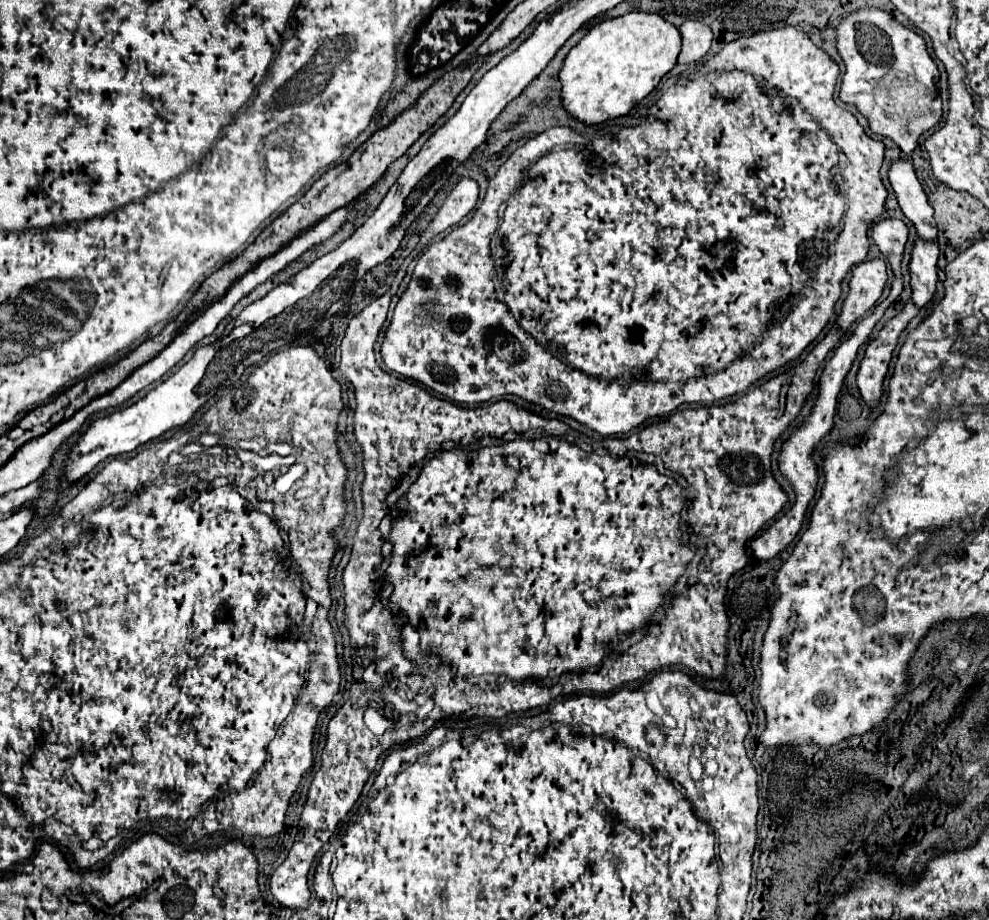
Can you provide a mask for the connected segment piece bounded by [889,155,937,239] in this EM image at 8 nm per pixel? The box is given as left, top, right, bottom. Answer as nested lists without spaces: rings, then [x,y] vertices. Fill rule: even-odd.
[[[901,155],[897,161],[891,161],[889,183],[895,191],[901,211],[915,225],[919,237],[935,239],[937,227],[933,219],[933,207],[929,205],[927,195],[921,189],[921,183],[917,181],[915,169],[907,155]]]

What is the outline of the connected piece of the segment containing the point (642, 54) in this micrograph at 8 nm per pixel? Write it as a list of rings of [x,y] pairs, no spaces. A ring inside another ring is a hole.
[[[633,11],[597,23],[569,51],[559,71],[563,109],[585,125],[599,125],[627,115],[673,69],[679,49],[681,35],[677,27],[655,13]]]

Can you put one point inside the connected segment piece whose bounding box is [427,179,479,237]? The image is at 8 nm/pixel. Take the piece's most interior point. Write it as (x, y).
(463, 198)

